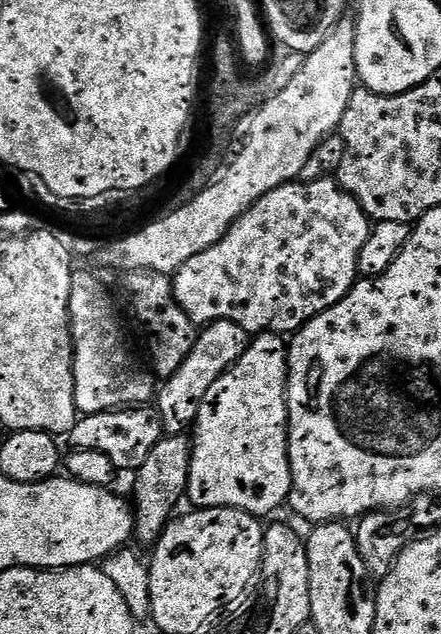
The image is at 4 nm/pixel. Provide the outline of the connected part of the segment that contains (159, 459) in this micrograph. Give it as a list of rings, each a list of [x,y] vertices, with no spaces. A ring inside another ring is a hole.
[[[188,435],[162,436],[159,442],[151,450],[151,455],[143,461],[143,466],[135,470],[137,476],[133,480],[133,500],[131,496],[131,511],[133,513],[133,536],[141,544],[156,545],[157,540],[165,532],[165,527],[170,520],[174,519],[178,511],[177,503],[186,499],[189,490],[189,479],[191,478],[191,454],[193,453],[193,441]]]

